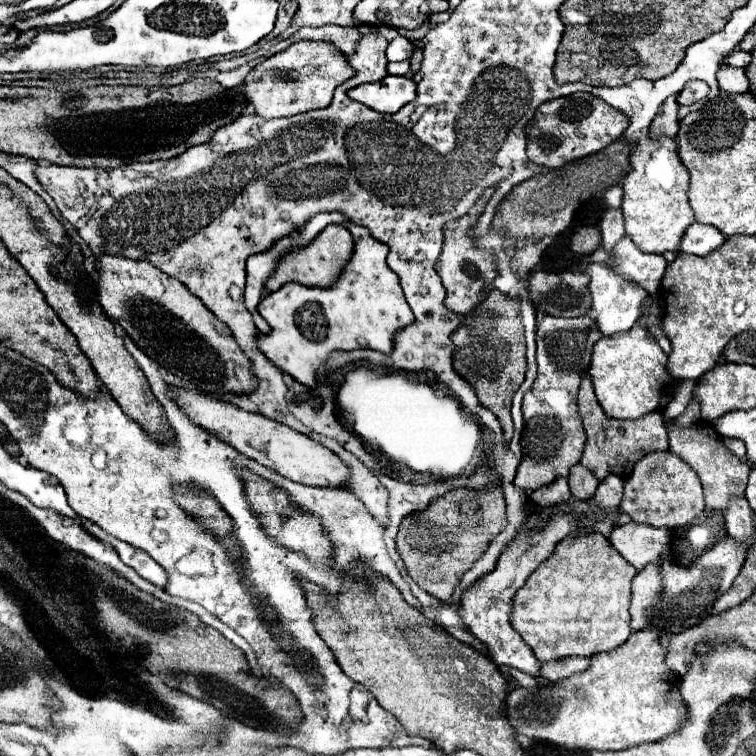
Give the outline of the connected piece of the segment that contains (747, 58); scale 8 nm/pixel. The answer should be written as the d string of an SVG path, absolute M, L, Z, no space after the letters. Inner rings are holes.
M735 48L731 54L727 54L723 58L723 64L735 66L735 68L745 68L749 62L751 62L751 54L745 52L745 50L741 50L741 48Z

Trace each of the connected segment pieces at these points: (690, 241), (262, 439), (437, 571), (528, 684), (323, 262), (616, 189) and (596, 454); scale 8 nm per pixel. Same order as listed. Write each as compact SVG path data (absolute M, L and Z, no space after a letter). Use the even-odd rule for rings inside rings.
M693 222L691 228L687 228L685 234L683 234L679 250L685 252L685 254L705 256L705 254L713 252L715 248L719 248L719 244L723 244L725 240L727 238L717 228L711 228L711 226Z
M169 384L169 394L195 426L203 428L207 434L233 446L247 458L253 458L255 462L275 470L277 474L281 474L293 482L301 482L307 486L337 488L339 484L343 484L343 480L347 480L347 470L343 468L341 460L329 448L323 448L319 442L311 440L309 436L305 436L301 432L295 432L293 428L289 428L285 424L279 424L279 422L265 418L261 414L255 414L255 412L247 412L235 404L211 398L211 396L191 390L191 388L177 388L177 386Z
M499 484L485 490L455 488L437 496L425 510L403 518L395 536L395 546L403 558L409 576L431 596L451 602L451 594L459 576L479 558L489 540L507 526L505 498Z
M501 666L501 672L513 676L517 680L517 684L523 686L523 688L535 688L535 686L539 686L539 682L537 682L535 676L529 676L529 674L521 672L521 670L515 670L515 668L509 668L509 666Z
M331 224L327 228L323 228L323 232L319 232L319 236L309 242L303 248L297 248L293 252L287 252L285 256L281 256L281 260L275 266L275 272L267 278L265 286L273 292L277 288L281 288L287 282L303 282L303 286L329 286L333 284L333 280L337 280L337 276L341 274L341 270L345 268L347 260L353 254L353 236L345 226L339 224Z
M611 186L607 192L605 192L605 202L613 208L619 208L621 202L623 202L623 190L621 186Z
M583 374L581 388L577 394L577 406L579 406L579 416L583 422L583 428L587 432L587 442L583 448L581 456L581 466L591 470L597 480L605 480L607 474L617 474L621 478L631 474L631 468L635 462L639 462L647 452L657 452L663 448L669 448L667 444L667 428L663 422L661 412L645 414L635 420L617 420L605 414L601 404L597 402L597 396L593 392L593 384L589 374Z

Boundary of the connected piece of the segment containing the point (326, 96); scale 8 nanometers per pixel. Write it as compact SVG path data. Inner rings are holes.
M295 42L287 50L263 60L245 76L241 92L247 98L247 104L253 106L253 112L265 120L293 116L317 108L327 108L333 100L333 90L349 80L355 74L347 66L347 58L331 48L331 44L319 42Z

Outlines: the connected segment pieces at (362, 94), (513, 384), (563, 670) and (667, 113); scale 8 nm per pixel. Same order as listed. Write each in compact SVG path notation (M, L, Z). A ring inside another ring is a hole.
M387 76L379 82L351 88L347 96L377 112L395 114L399 108L403 108L415 98L415 82L407 76Z
M491 290L489 296L477 306L473 308L461 322L461 326L451 334L451 342L455 344L455 352L453 352L453 368L455 372L465 378L473 388L475 394L479 398L479 402L495 412L501 428L503 428L503 436L505 436L505 444L509 444L511 436L513 436L513 420L511 420L511 398L517 392L517 388L523 384L525 380L525 336L523 336L523 324L521 324L521 316L519 316L519 298L509 298L505 294L501 294L499 290Z
M563 658L563 660L551 660L541 666L541 676L557 682L563 678L569 678L575 672L583 672L589 666L589 658Z
M669 96L663 106L659 108L657 116L653 118L651 122L651 128L649 128L649 134L651 138L659 138L659 136L671 136L675 138L677 136L677 126L679 126L679 120L677 120L677 96Z

